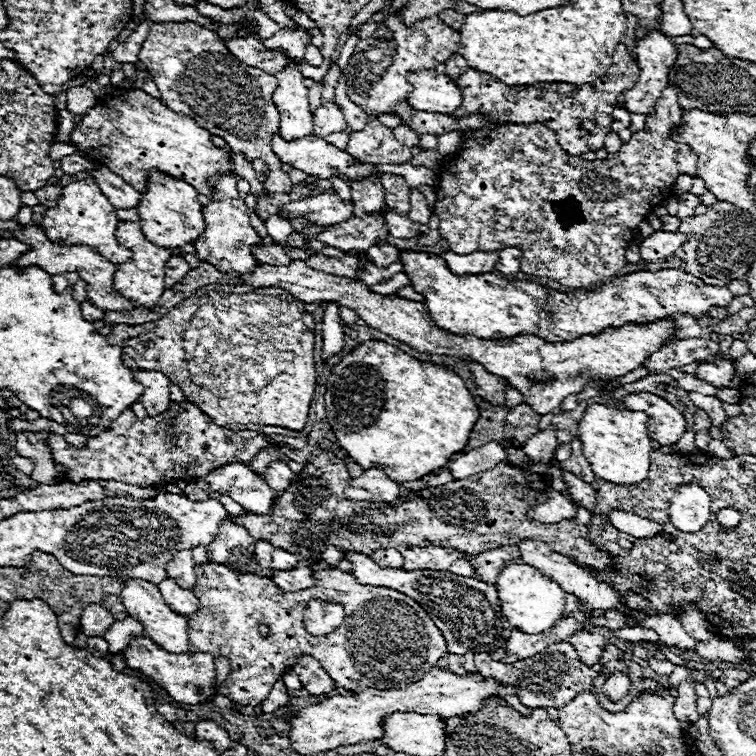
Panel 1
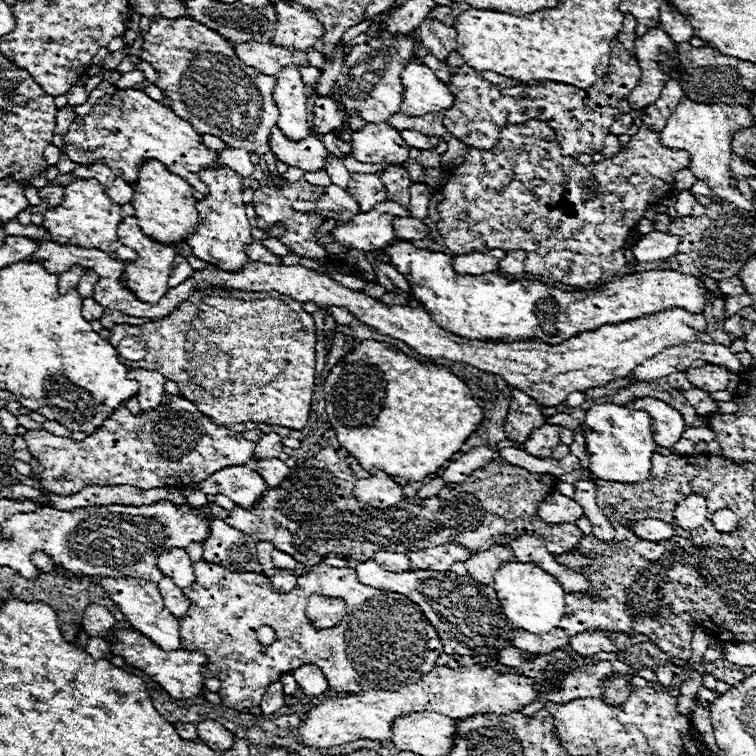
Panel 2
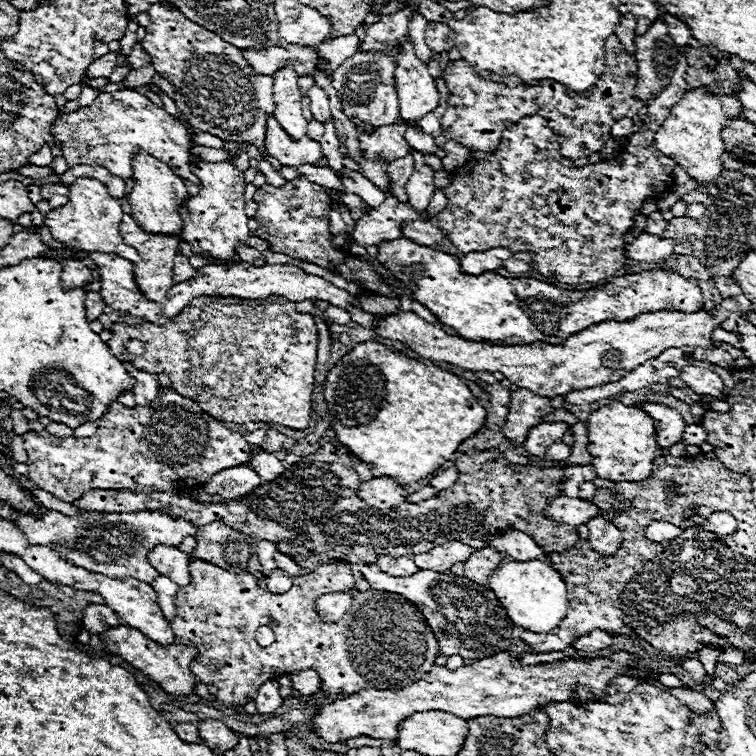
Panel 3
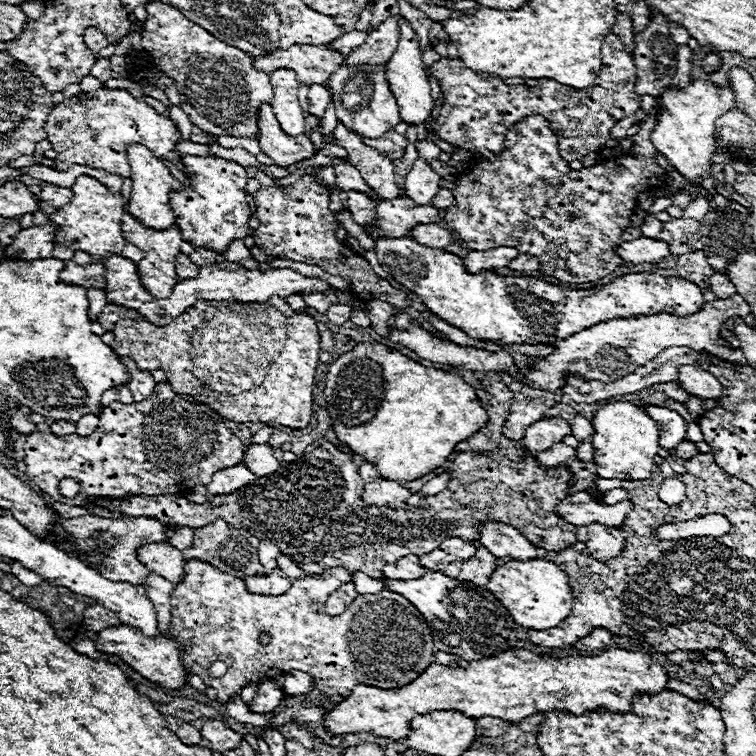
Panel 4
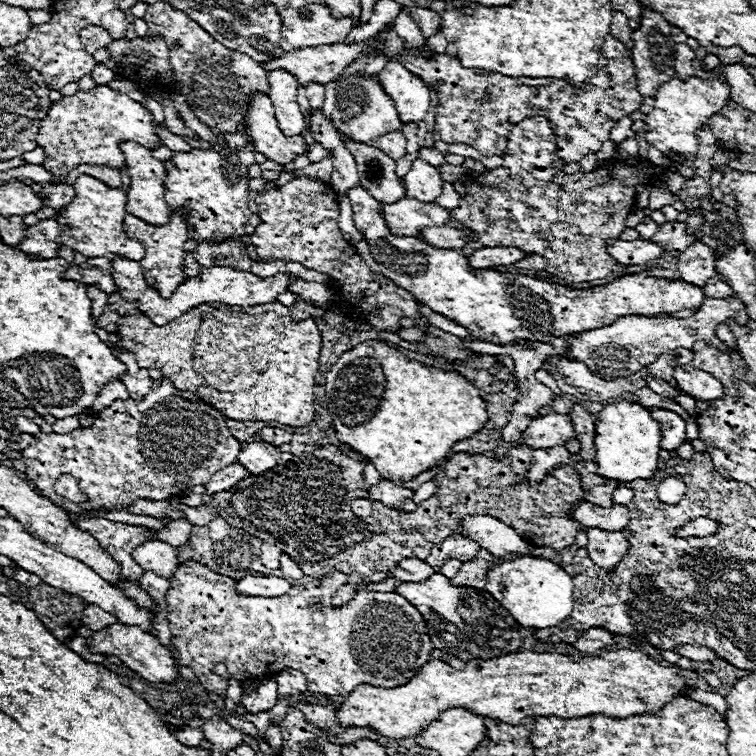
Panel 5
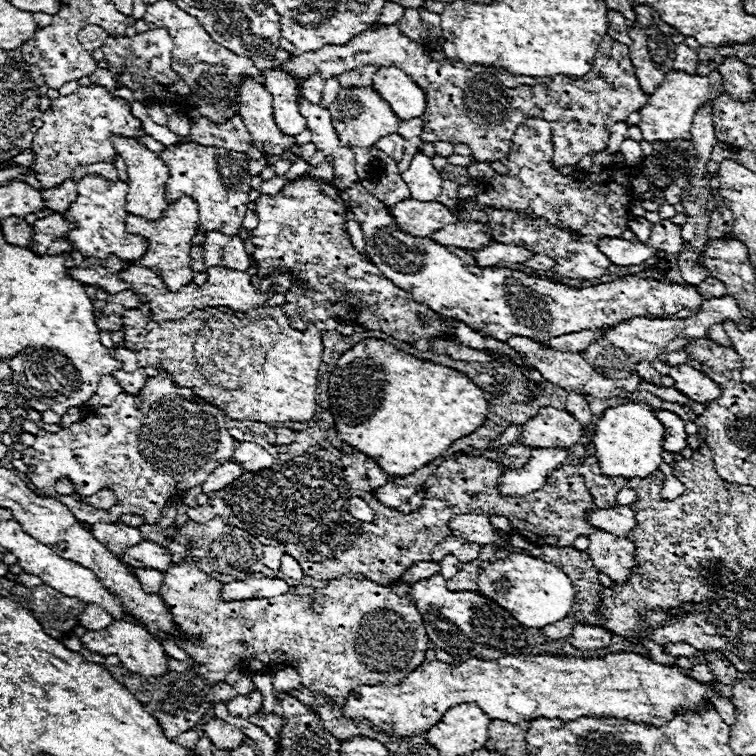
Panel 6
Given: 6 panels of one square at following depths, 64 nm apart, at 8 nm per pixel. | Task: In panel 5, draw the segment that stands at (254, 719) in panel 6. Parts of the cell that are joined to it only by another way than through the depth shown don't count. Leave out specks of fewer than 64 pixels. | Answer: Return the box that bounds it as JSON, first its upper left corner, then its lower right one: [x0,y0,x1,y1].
[264,722,282,752]

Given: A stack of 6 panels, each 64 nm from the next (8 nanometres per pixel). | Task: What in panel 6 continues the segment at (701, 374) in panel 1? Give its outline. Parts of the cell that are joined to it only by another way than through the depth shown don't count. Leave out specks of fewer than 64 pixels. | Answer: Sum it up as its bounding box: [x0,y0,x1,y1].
[668,364,722,404]

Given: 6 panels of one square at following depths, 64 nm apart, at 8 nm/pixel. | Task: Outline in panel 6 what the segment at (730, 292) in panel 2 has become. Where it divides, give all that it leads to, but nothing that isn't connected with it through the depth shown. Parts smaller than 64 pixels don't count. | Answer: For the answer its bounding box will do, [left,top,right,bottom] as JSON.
[696,276,728,298]

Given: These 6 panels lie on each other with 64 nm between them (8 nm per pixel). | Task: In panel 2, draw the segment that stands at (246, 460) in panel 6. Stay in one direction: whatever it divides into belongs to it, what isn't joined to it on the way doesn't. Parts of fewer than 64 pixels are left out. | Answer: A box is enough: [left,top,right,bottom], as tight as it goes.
[252,458,290,486]

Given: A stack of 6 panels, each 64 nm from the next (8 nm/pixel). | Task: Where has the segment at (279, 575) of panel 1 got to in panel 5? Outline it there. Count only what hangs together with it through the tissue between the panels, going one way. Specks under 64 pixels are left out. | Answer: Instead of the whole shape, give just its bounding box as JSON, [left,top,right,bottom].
[236,576,290,596]

